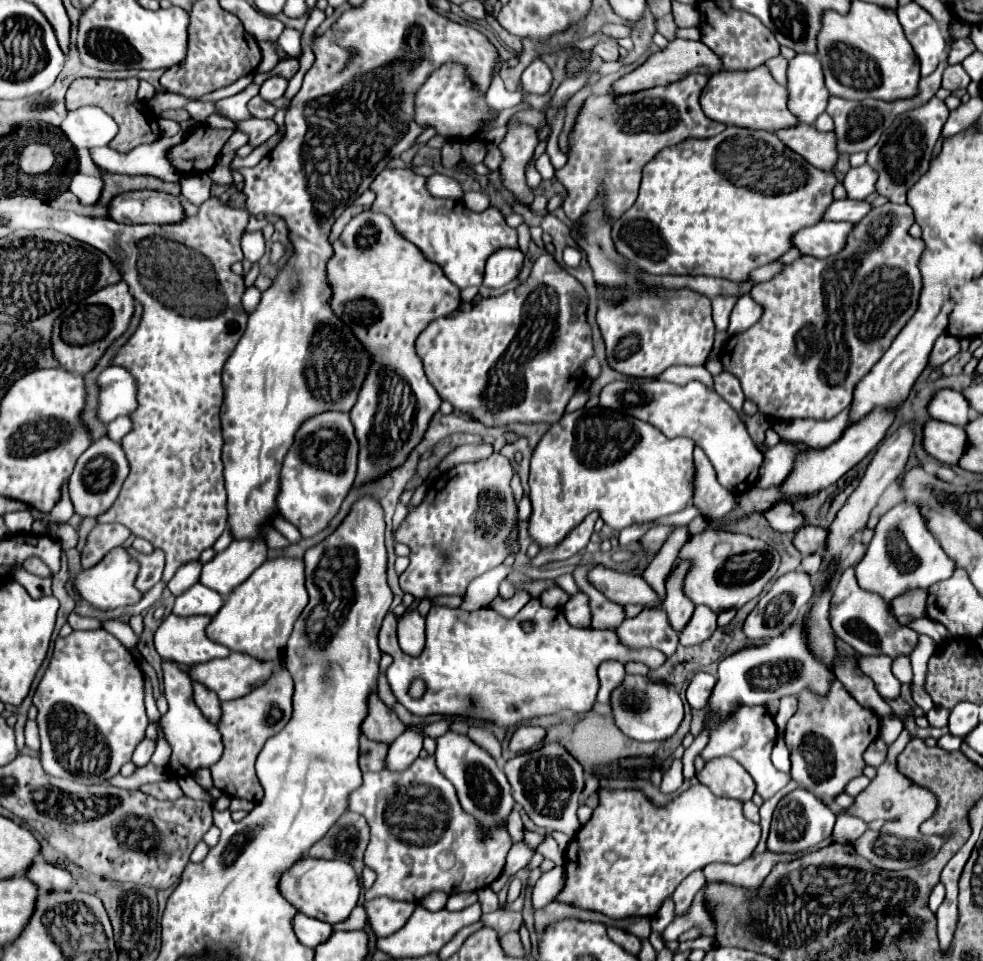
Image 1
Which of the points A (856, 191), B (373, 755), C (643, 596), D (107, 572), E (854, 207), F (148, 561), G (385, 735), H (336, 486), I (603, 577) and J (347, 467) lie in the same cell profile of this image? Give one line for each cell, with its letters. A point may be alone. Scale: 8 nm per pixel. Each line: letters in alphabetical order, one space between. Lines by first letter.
A
B
C I
D
E
F
G
H J

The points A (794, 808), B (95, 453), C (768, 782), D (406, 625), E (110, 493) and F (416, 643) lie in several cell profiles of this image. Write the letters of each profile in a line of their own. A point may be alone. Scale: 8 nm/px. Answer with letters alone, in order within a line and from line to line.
A
B E
C
D F

